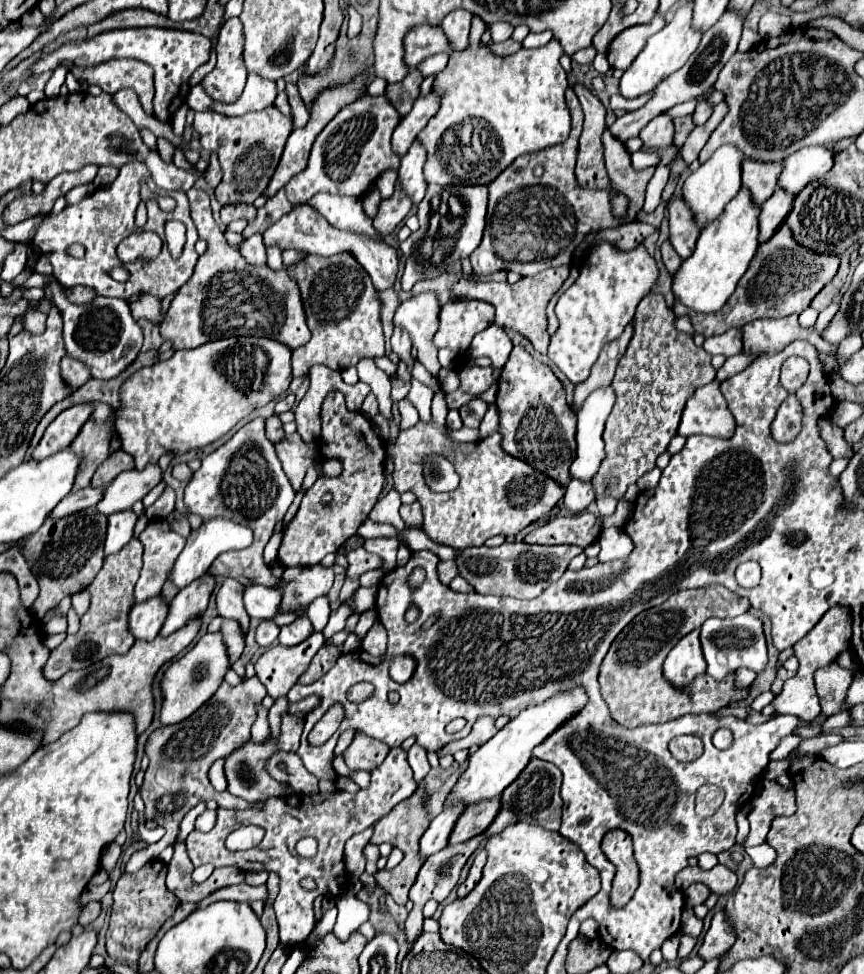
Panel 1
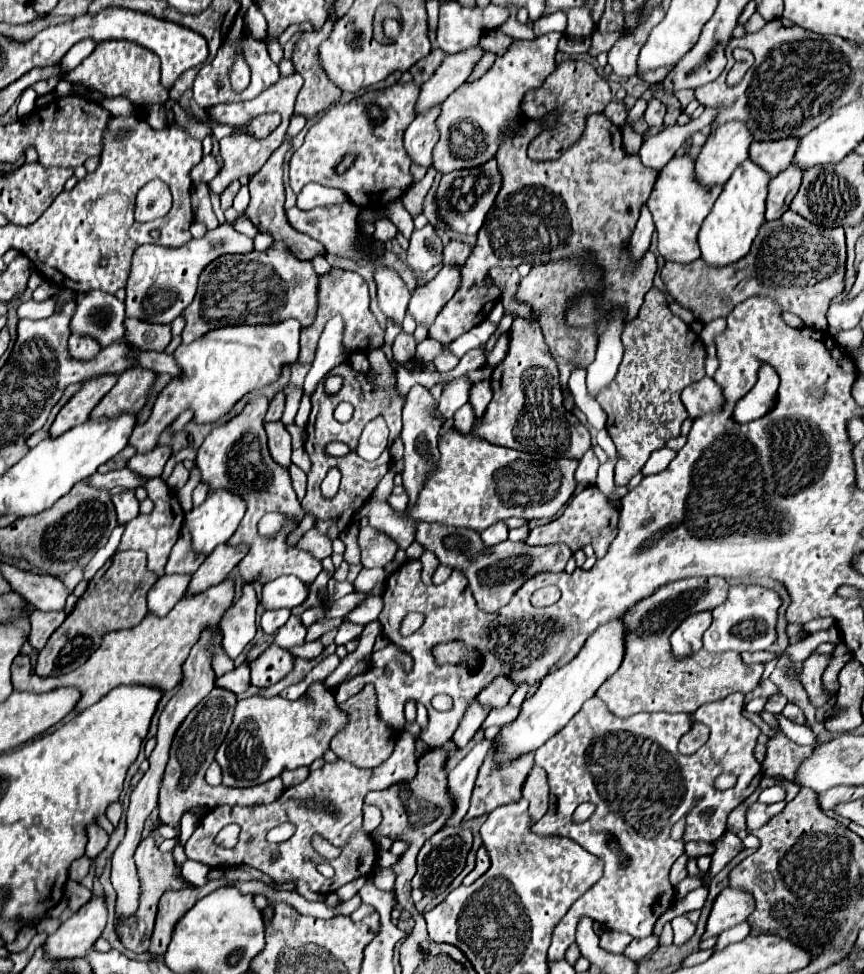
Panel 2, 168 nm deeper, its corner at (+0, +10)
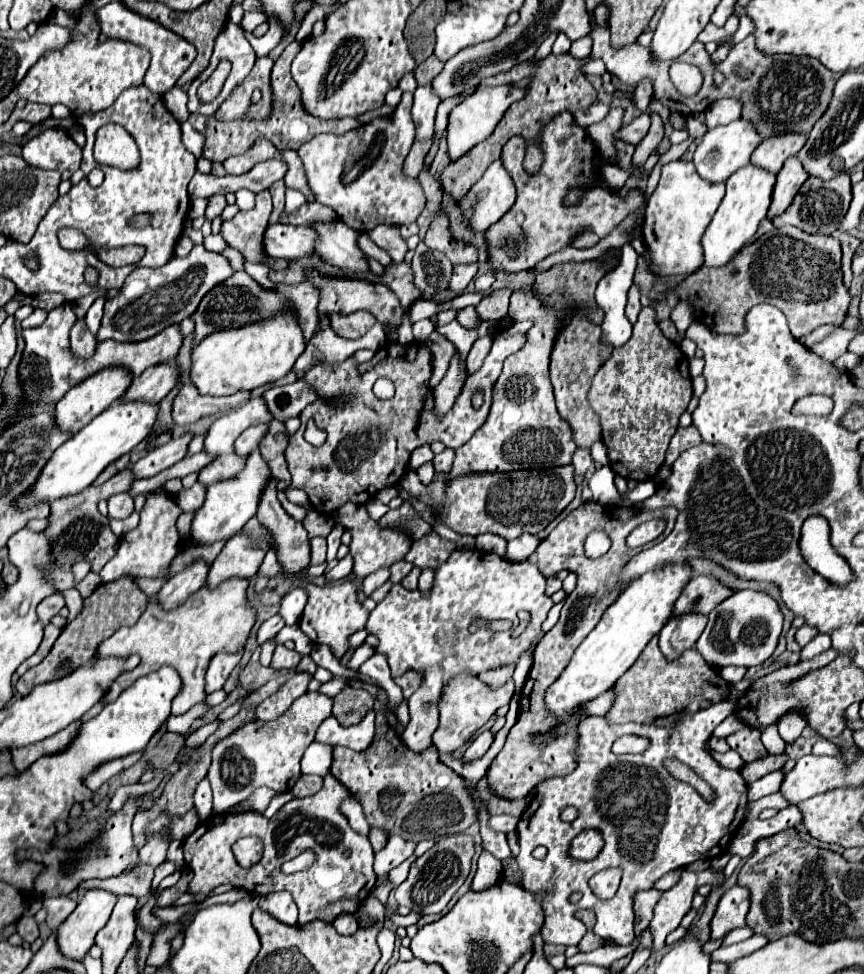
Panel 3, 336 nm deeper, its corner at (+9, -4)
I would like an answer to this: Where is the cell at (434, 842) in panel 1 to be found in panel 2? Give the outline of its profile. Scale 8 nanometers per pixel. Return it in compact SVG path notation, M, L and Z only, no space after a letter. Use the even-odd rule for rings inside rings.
M482 739L480 743L476 743L470 753L448 773L448 785L450 785L450 795L452 795L452 801L454 801L454 813L452 817L448 819L446 825L458 825L466 811L468 811L468 805L470 805L470 795L472 795L472 789L474 789L474 781L476 781L476 775L478 775L478 769L484 761L484 757L488 755L488 751L494 747L494 741L490 739Z

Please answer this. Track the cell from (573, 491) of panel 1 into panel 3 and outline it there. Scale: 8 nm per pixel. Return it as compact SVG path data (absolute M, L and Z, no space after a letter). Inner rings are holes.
M577 449L573 455L573 467L577 475L585 475L585 471L589 469L589 465L593 463L589 449Z

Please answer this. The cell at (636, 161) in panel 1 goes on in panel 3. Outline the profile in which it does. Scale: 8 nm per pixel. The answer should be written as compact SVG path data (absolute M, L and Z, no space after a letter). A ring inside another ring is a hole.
M721 99L711 103L705 115L707 115L707 129L715 129L717 125L727 125L735 121L741 115L741 103L737 103L735 99Z

